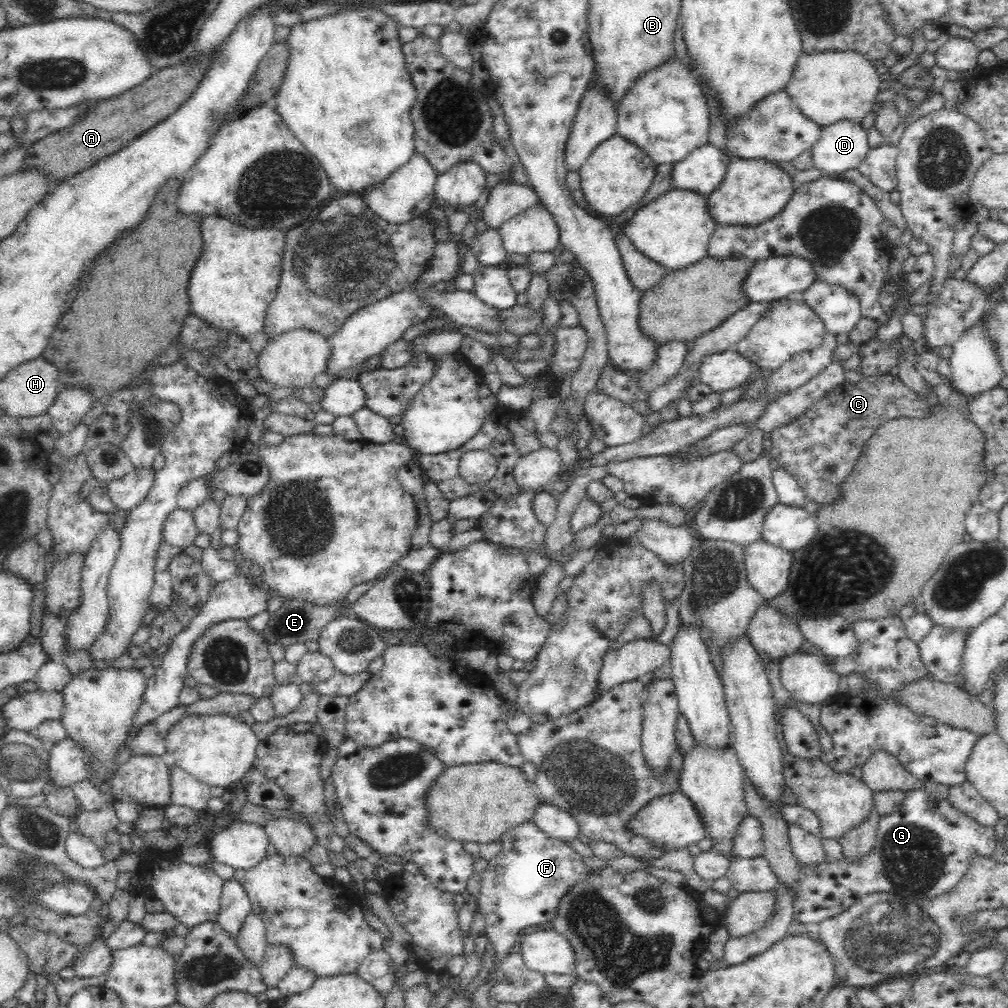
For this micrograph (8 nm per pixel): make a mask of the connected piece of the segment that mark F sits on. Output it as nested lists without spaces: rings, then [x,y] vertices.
[[[528,821],[508,829],[501,836],[503,848],[499,854],[493,856],[486,868],[481,872],[481,893],[479,898],[479,911],[485,918],[486,929],[484,936],[492,941],[496,948],[495,964],[498,965],[511,953],[510,948],[516,950],[520,937],[524,932],[535,928],[547,927],[556,916],[556,904],[564,892],[584,880],[588,872],[594,872],[591,867],[586,867],[580,859],[580,855],[568,845],[568,843],[552,838],[538,829],[534,823]]]

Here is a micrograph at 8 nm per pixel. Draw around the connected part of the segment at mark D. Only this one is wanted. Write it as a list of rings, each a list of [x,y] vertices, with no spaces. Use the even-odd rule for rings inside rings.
[[[847,120],[823,127],[820,138],[810,149],[812,151],[812,166],[818,169],[822,176],[835,176],[851,168],[856,168],[870,148],[867,131],[860,125]]]

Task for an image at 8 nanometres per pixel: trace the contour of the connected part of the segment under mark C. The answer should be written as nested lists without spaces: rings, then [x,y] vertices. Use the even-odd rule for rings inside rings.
[[[888,373],[874,375],[857,383],[844,381],[836,386],[833,391],[827,392],[820,400],[812,404],[802,416],[774,429],[767,436],[772,445],[766,454],[773,464],[794,476],[802,491],[806,493],[806,499],[814,500],[822,506],[832,504],[836,498],[840,497],[839,485],[850,475],[866,442],[881,424],[900,417],[924,418],[926,417],[926,410],[932,404],[937,404],[936,402],[938,400],[935,392],[930,393],[927,397],[918,397],[918,393],[910,391],[897,376],[893,377]]]

